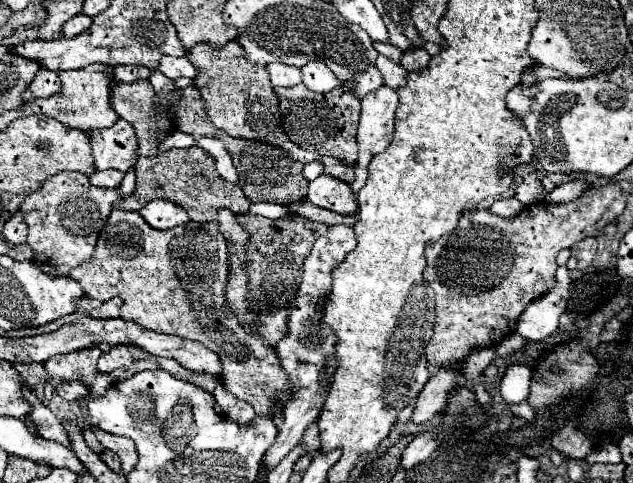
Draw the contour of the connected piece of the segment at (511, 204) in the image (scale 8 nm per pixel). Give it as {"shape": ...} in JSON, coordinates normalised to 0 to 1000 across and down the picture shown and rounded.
{"shape":[[[788,410],[788,414],[779,418],[776,439],[779,439],[779,443],[788,443],[788,447],[795,447],[795,451],[810,451],[810,447],[817,447],[826,431],[829,431],[829,427],[826,427],[817,410]]]}

